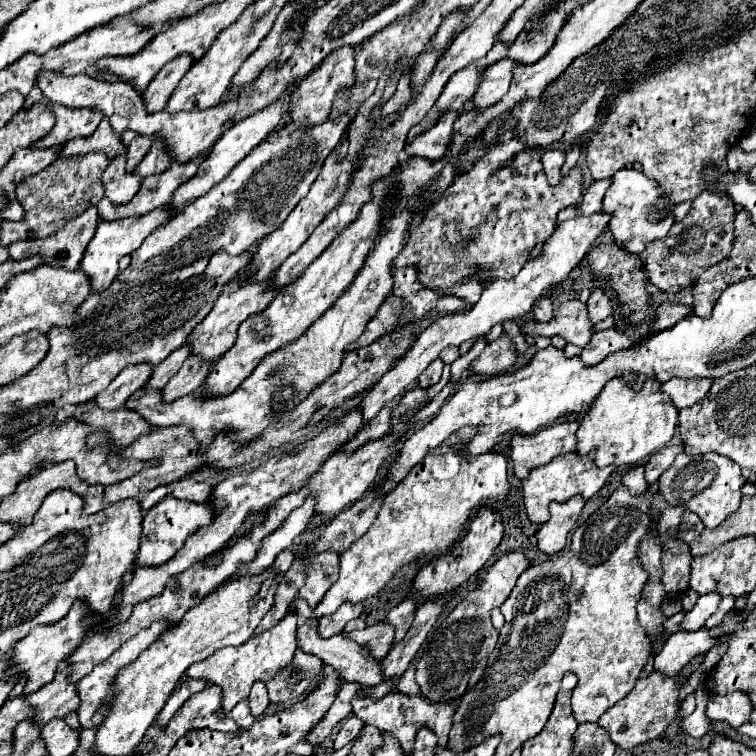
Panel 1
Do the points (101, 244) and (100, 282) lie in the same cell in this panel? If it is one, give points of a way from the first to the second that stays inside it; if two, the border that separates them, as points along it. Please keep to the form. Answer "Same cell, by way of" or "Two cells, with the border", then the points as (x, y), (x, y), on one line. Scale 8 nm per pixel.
Same cell, by way of (102, 263)

